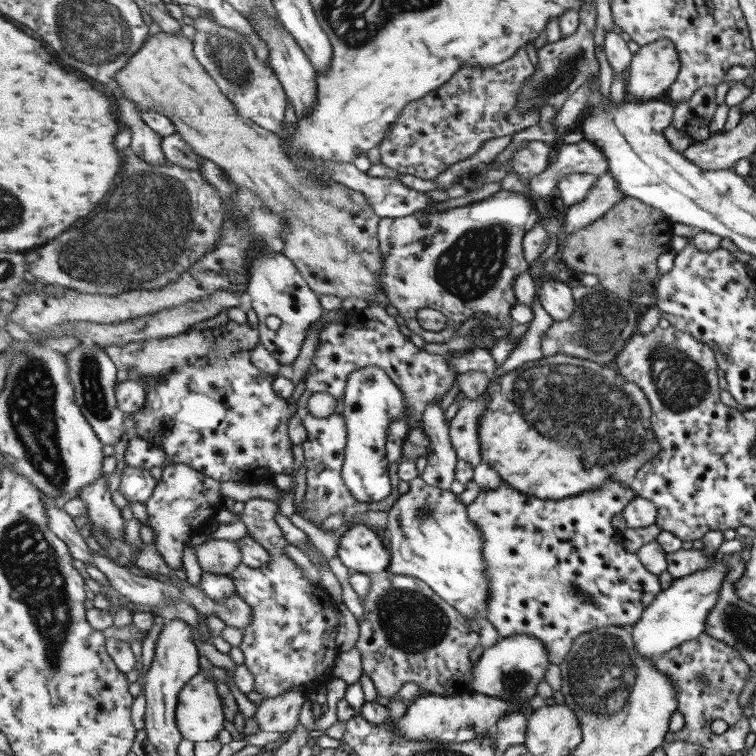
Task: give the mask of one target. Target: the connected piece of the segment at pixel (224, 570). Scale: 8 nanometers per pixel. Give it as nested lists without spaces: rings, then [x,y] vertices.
[[[211,539],[191,552],[202,572],[230,575],[243,563],[243,551],[237,540]]]

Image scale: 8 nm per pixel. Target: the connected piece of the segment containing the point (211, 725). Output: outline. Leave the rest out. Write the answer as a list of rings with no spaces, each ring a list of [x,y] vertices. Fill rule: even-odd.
[[[201,670],[179,694],[177,722],[185,740],[190,740],[193,743],[213,742],[225,730],[225,726],[223,726],[226,719],[225,707],[223,707],[224,702],[218,692],[217,679],[209,672]]]

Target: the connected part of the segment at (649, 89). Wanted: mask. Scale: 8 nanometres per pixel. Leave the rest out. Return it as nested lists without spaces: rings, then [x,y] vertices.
[[[669,38],[640,47],[625,78],[629,95],[643,103],[655,101],[675,84],[681,68],[679,52]]]

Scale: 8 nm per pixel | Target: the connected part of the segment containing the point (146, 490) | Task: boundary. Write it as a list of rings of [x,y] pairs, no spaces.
[[[125,465],[123,472],[119,475],[121,478],[119,490],[128,503],[139,502],[146,504],[151,500],[158,481],[151,476],[149,470]]]

